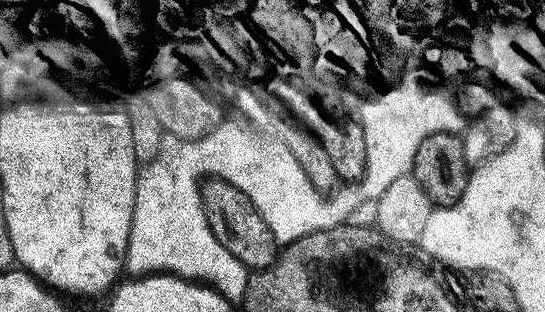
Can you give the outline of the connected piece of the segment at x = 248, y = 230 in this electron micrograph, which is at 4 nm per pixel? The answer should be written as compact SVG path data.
M225 179L206 180L201 186L201 202L203 215L211 227L211 235L215 235L215 239L219 239L219 243L223 243L223 247L235 255L235 259L242 261L246 269L265 269L277 258L278 242L274 241L257 207L249 202L243 191L237 189L236 184Z

